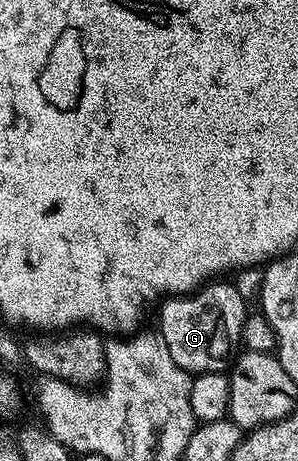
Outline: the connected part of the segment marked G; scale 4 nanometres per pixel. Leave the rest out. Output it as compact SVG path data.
M226 279L211 280L193 293L167 296L163 300L166 302L158 309L157 332L162 334L164 343L168 343L172 359L176 359L176 364L191 375L229 370L241 339L248 301L236 291L233 283L222 280Z

